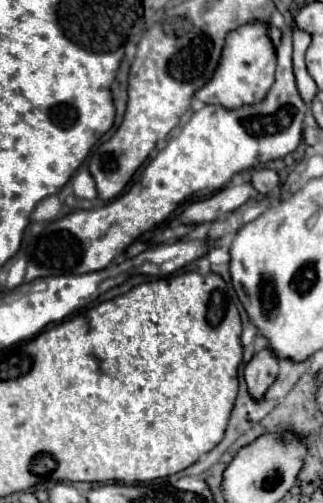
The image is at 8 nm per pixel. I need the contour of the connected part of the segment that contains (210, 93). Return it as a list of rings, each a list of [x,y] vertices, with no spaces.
[[[245,24],[227,36],[227,46],[221,56],[221,64],[215,76],[195,94],[205,104],[221,104],[225,108],[239,108],[243,104],[261,102],[273,84],[275,74],[275,48],[267,36],[267,24]]]

